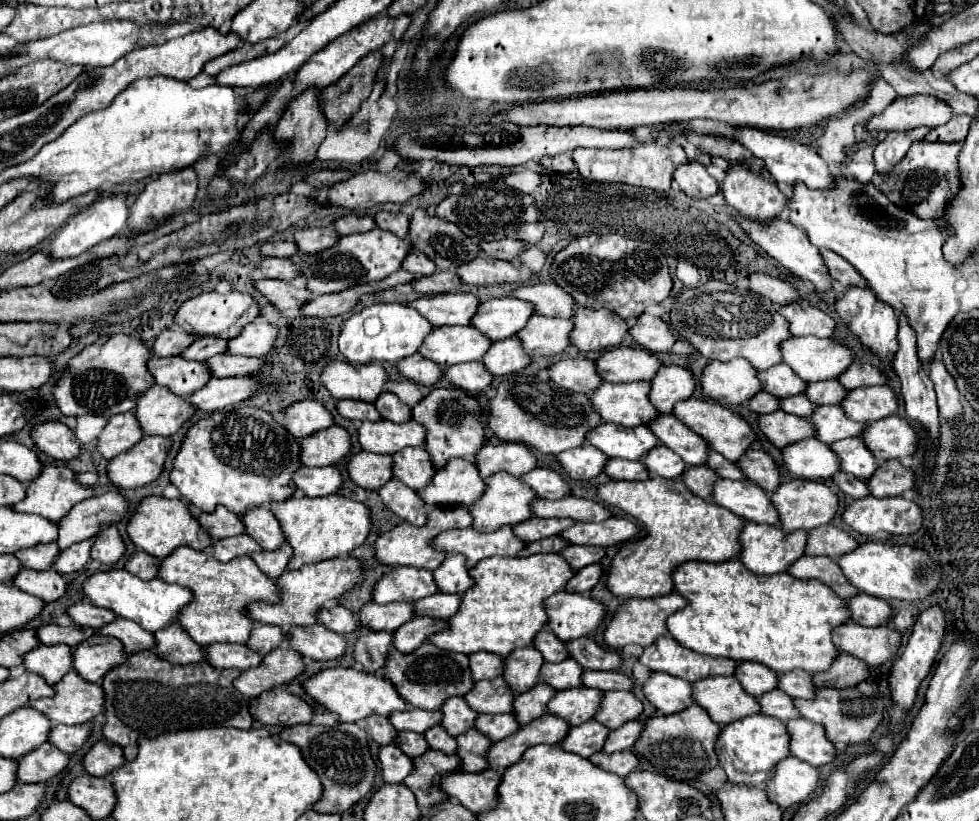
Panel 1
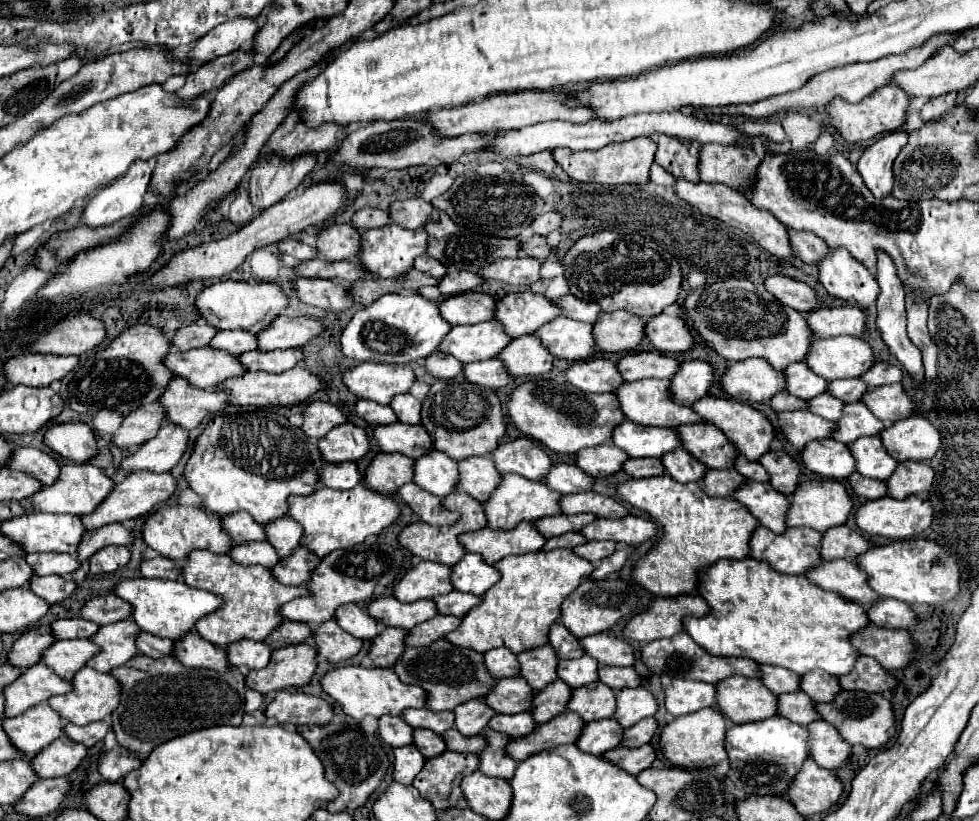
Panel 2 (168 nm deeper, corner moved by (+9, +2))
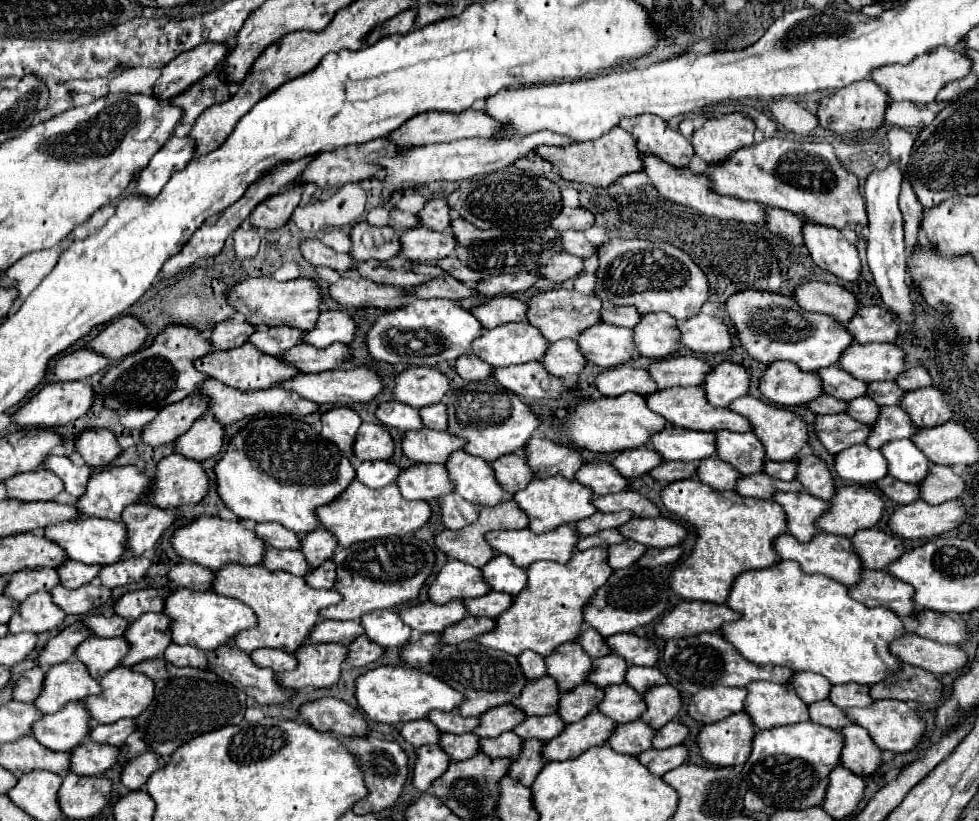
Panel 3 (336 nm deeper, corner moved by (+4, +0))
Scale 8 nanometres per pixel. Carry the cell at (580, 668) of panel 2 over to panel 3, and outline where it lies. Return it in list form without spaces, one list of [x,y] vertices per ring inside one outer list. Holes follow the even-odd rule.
[[[606,655],[592,659],[592,671],[586,675],[586,681],[594,683],[596,687],[606,687],[614,683],[624,683],[624,671],[628,663],[618,659],[618,655]]]

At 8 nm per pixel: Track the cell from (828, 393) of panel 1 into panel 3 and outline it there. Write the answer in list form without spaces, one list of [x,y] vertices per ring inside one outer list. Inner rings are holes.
[[[876,381],[868,383],[866,395],[874,399],[878,405],[898,405],[898,399],[902,397],[902,389],[894,381]]]

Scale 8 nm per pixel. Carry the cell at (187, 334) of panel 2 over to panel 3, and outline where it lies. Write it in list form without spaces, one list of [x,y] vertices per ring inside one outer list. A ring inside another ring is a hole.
[[[228,319],[212,327],[208,341],[214,349],[234,349],[242,345],[252,333],[254,333],[254,327],[250,323],[240,319]]]

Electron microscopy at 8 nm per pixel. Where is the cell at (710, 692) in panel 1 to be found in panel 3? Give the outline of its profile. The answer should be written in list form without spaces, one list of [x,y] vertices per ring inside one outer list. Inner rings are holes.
[[[750,683],[744,713],[758,729],[772,729],[806,721],[806,703],[798,699],[790,685]]]

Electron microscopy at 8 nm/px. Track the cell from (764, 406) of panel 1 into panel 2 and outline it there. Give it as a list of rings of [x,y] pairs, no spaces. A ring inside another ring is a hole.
[[[777,393],[771,401],[771,407],[775,411],[799,411],[799,409],[807,409],[807,401],[793,397],[791,393]]]

